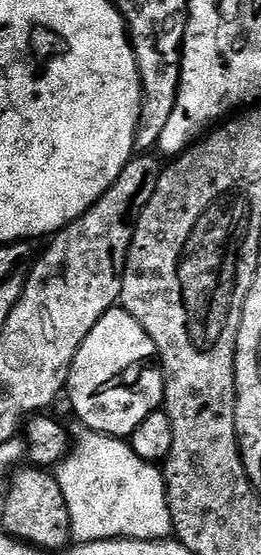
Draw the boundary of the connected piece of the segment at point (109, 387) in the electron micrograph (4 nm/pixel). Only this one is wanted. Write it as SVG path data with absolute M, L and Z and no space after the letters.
M121 308L108 311L104 316L100 316L96 328L88 332L70 369L69 394L70 406L85 429L123 440L129 439L130 434L136 432L136 428L140 428L144 416L163 405L166 397L166 379L158 360L158 349L156 344L152 344L152 336L148 336L148 332L140 328L138 321L128 311Z

